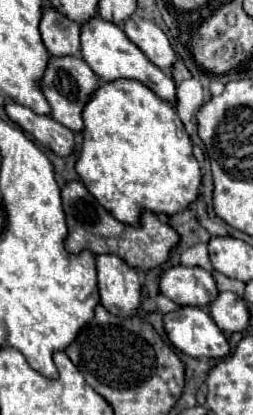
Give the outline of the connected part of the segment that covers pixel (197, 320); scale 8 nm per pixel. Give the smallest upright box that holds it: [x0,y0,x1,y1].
[163,307,231,359]

